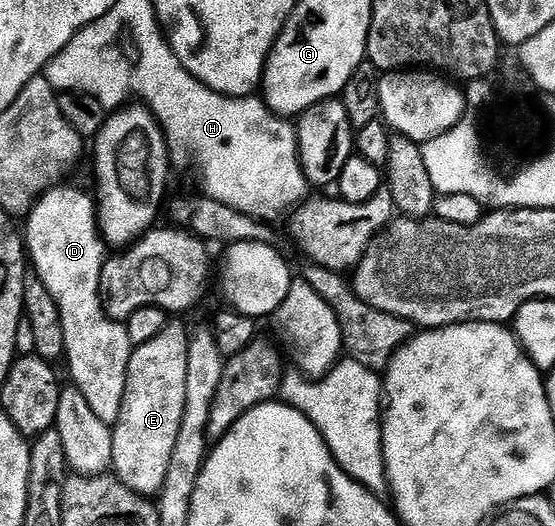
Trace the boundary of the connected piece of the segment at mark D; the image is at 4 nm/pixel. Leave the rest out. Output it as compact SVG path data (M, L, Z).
M57 186L44 193L39 200L32 206L31 212L26 217L26 223L28 223L28 229L23 229L22 236L26 241L26 256L34 267L34 275L38 277L46 286L46 290L50 290L50 298L56 300L56 305L60 311L60 317L62 318L62 334L64 335L64 356L66 361L68 360L68 372L72 375L71 383L78 390L82 390L82 398L86 398L86 406L90 406L90 410L94 410L94 414L98 414L98 418L102 418L102 422L106 422L109 426L115 426L118 422L118 414L122 414L122 398L126 394L126 374L128 373L128 363L132 357L133 344L128 337L127 327L123 323L114 321L109 318L104 309L101 307L100 292L99 292L99 278L102 274L103 266L106 261L106 253L104 254L104 248L106 249L105 241L100 235L100 229L98 227L98 213L96 206L91 195L88 196L84 192L79 192L76 188L64 188L65 186Z

